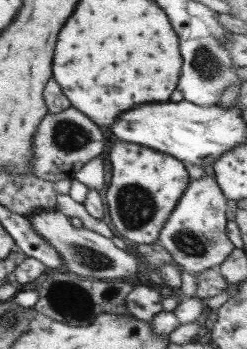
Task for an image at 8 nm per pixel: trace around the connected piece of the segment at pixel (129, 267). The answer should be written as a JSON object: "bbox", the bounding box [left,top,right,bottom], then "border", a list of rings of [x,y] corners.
{"bbox":[26,209,139,279],"border":[[[42,209],[33,215],[26,216],[31,222],[32,229],[43,236],[62,255],[63,271],[85,279],[127,279],[139,273],[139,259],[120,249],[107,238],[83,226],[75,227],[70,222],[70,217],[56,209]]]}

